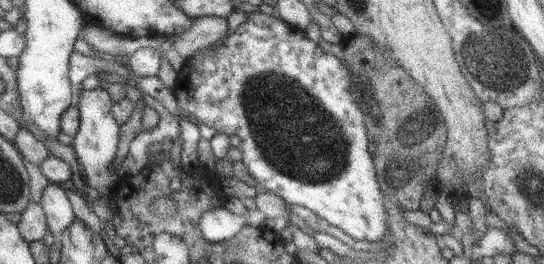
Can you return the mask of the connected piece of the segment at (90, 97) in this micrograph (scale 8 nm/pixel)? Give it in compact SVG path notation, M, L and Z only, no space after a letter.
M100 87L91 90L81 90L78 96L77 111L79 125L76 134L72 137L70 146L75 152L79 168L84 174L86 189L100 197L109 197L112 183L116 179L108 173L108 166L115 157L116 142L118 142L119 124L111 113L112 106L109 94Z

